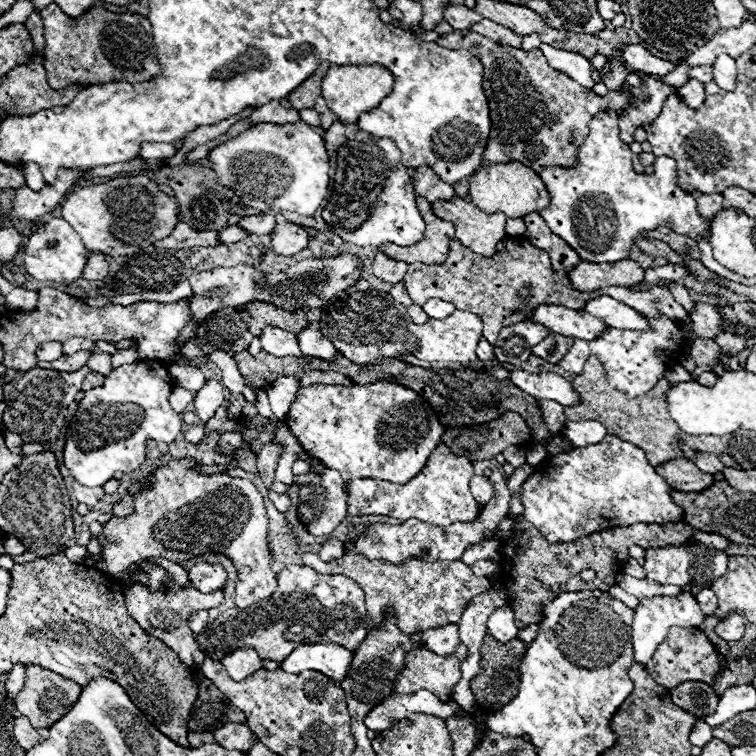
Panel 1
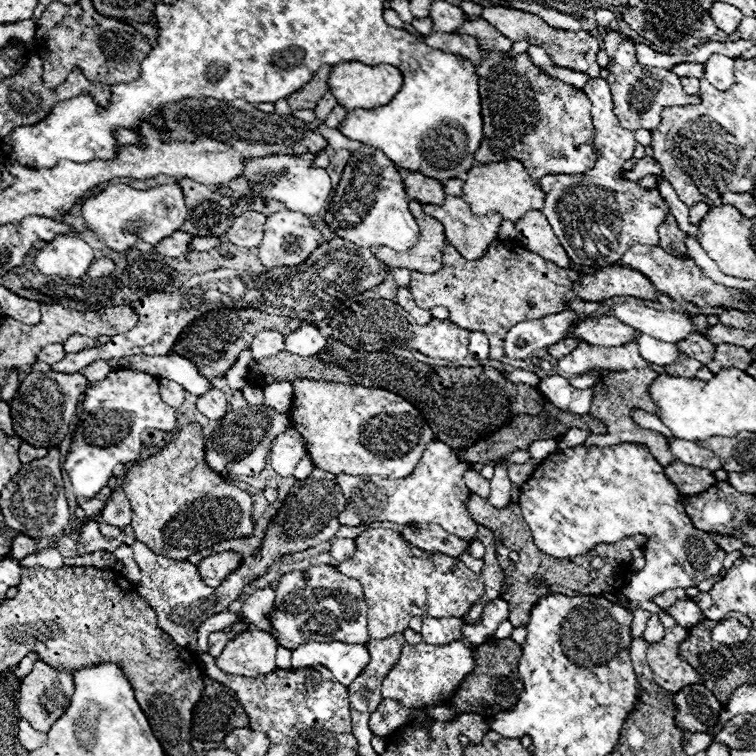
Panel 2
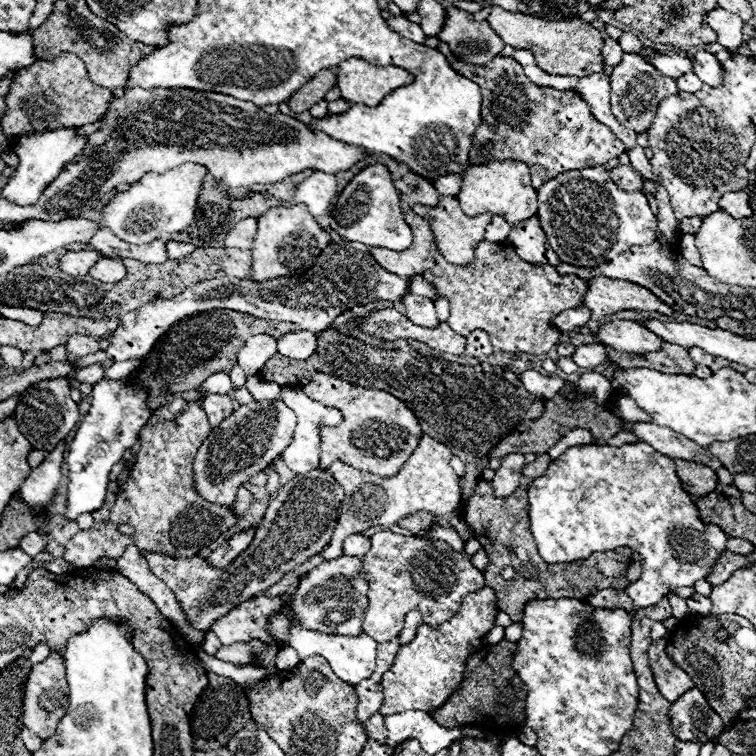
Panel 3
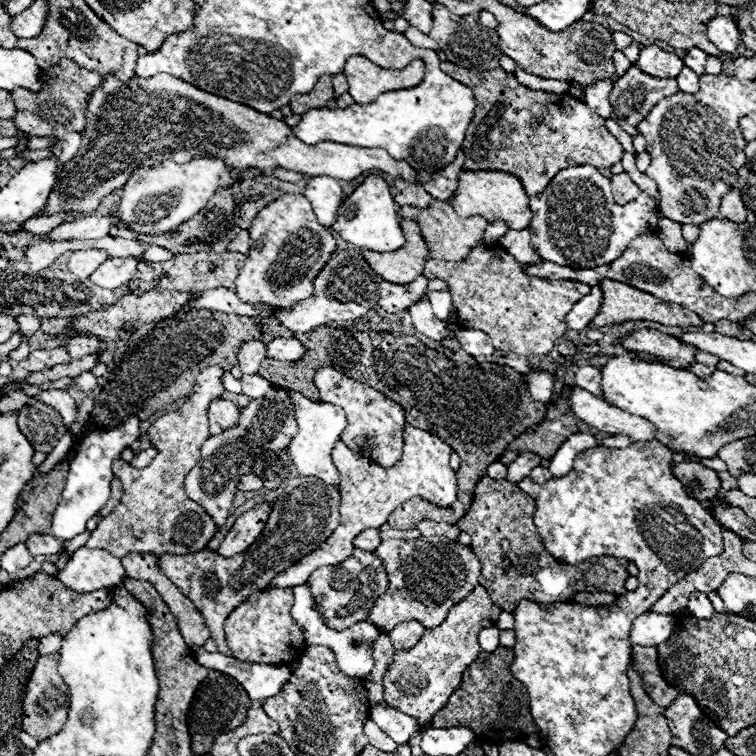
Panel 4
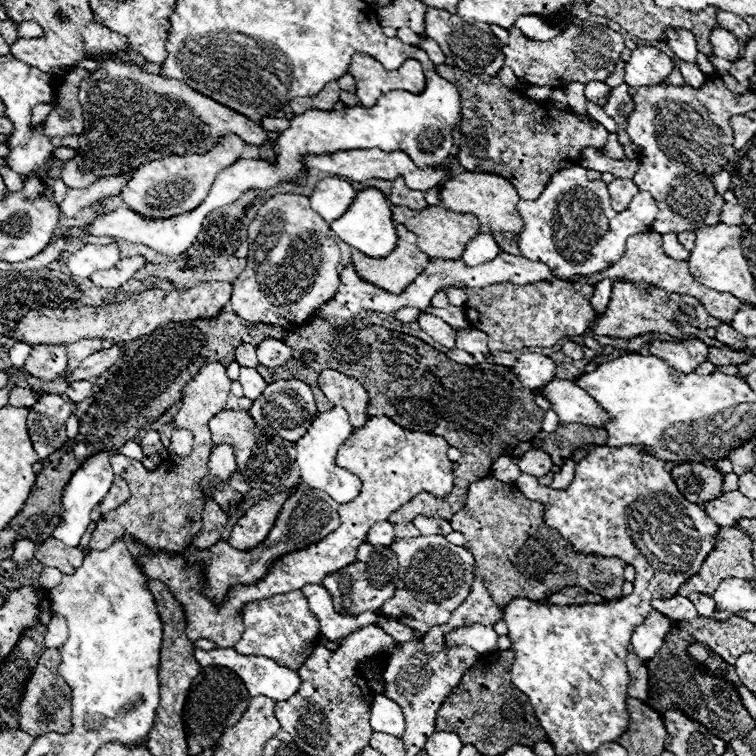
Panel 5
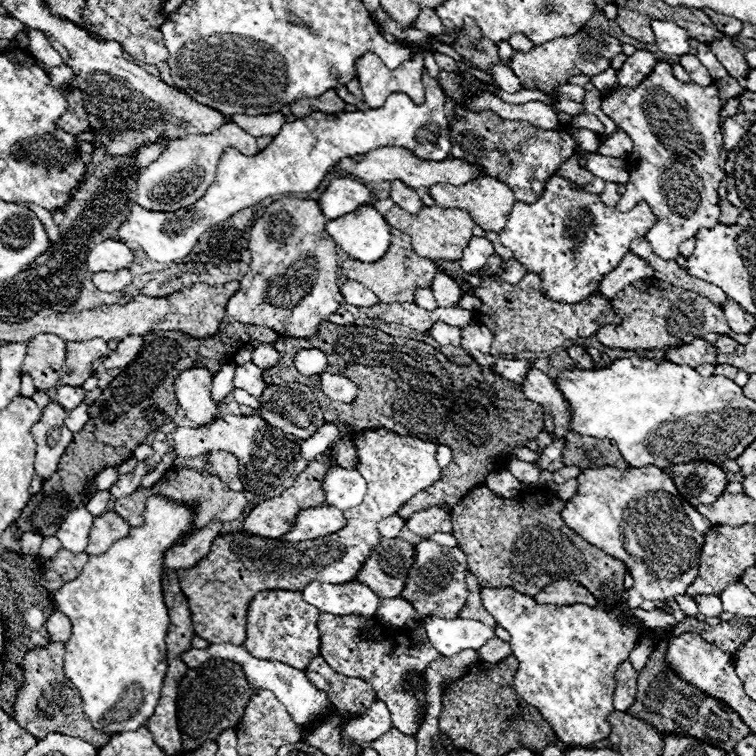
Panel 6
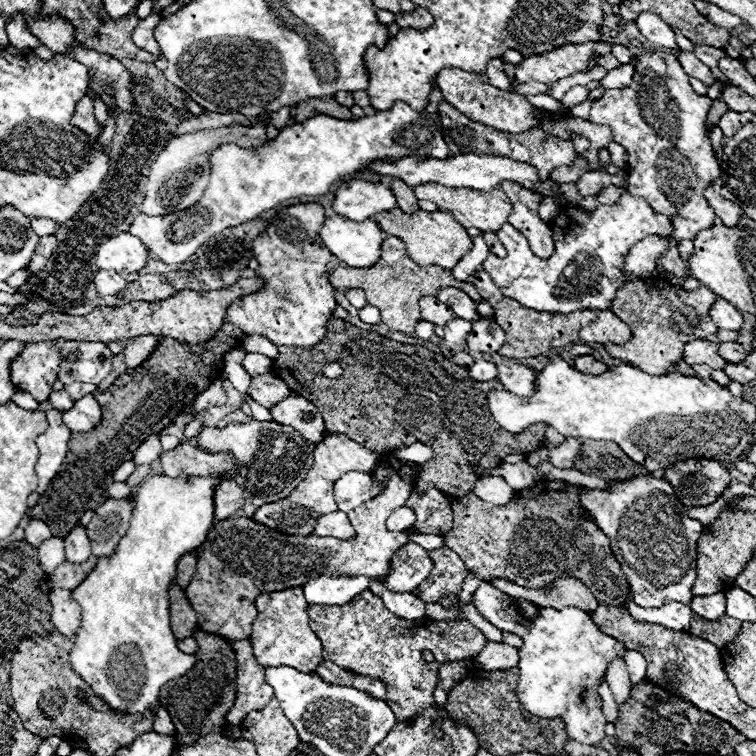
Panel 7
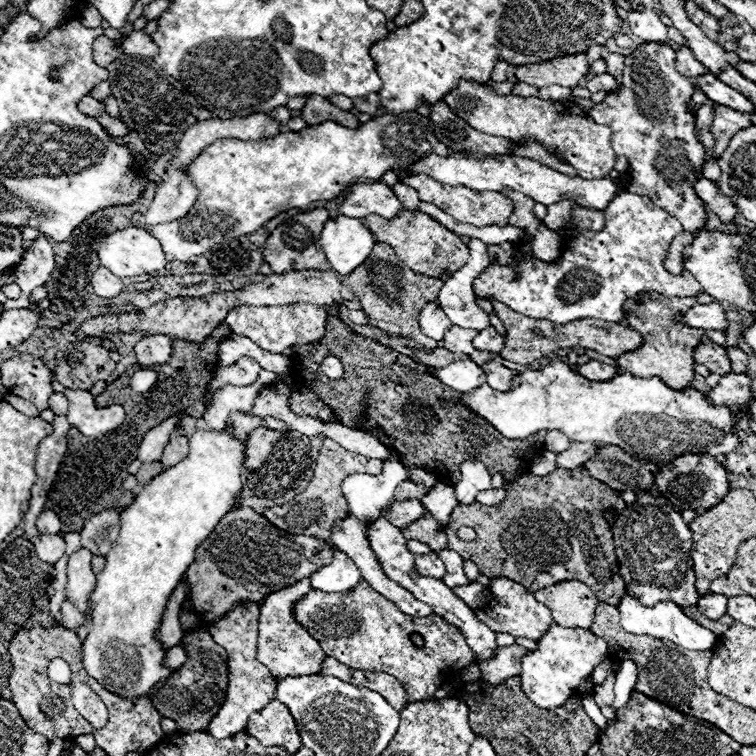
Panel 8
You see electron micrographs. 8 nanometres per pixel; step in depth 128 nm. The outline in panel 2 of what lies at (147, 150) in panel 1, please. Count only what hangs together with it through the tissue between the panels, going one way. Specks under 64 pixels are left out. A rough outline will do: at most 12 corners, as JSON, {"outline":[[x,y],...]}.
{"outline":[[116,128],[114,138],[120,144],[136,144],[138,138],[132,130]]}

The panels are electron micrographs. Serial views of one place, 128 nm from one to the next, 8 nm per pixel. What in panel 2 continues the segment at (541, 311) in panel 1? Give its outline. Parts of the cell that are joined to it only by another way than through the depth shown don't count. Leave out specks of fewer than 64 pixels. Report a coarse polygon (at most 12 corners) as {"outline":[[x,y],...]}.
{"outline":[[614,316],[578,320],[578,340],[606,348],[640,338]]}

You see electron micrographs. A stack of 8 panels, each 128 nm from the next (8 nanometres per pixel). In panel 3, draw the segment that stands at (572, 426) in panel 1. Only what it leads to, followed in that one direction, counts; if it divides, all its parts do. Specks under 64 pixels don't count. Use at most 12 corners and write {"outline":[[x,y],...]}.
{"outline":[[570,430],[560,438],[556,446],[548,450],[548,456],[556,460],[570,446],[595,443],[605,441],[595,439],[588,430]]}

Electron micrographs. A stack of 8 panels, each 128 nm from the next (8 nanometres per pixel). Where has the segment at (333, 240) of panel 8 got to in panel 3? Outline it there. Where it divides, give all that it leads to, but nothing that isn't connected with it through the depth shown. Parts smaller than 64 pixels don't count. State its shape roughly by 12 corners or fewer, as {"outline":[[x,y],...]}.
{"outline":[[388,168],[342,190],[330,226],[346,240],[402,252],[412,244]]}

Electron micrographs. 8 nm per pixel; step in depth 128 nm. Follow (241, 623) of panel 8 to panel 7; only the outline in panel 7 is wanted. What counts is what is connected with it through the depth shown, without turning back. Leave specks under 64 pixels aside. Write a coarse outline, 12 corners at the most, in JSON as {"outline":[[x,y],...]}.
{"outline":[[250,638],[230,642],[236,652],[236,704],[224,730],[238,726],[274,698]]}

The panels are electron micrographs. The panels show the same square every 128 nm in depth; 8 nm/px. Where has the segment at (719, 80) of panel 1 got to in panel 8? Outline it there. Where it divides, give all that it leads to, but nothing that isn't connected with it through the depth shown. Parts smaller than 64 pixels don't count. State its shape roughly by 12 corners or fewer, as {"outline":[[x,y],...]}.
{"outline":[[628,12],[630,32],[646,42],[668,40],[658,14]]}

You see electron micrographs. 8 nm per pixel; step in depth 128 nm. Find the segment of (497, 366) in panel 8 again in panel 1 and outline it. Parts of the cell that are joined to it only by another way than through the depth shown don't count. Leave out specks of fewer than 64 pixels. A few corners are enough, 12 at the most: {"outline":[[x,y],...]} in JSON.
{"outline":[[696,454],[694,464],[702,472],[716,474],[724,470],[716,454]]}

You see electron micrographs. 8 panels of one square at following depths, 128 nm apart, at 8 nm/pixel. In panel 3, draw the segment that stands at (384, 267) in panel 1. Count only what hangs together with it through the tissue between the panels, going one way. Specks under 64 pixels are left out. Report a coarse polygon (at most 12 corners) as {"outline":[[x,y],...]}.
{"outline":[[420,274],[410,278],[410,292],[424,298],[436,296],[434,286]]}

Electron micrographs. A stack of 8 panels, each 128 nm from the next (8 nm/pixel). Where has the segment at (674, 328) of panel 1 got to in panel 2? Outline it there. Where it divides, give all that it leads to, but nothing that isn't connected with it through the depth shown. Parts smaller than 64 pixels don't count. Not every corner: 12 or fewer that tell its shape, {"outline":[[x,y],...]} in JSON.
{"outline":[[580,342],[558,360],[570,376],[590,368],[646,368],[636,342],[600,348]]}

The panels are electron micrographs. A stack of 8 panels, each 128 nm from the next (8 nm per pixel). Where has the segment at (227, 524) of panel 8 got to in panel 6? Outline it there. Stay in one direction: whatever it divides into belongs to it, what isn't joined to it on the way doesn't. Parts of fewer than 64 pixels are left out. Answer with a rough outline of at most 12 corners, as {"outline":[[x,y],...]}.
{"outline":[[354,436],[364,502],[304,544],[220,534],[178,570],[196,636],[246,640],[260,590],[356,578],[378,522],[440,480],[436,444]]}

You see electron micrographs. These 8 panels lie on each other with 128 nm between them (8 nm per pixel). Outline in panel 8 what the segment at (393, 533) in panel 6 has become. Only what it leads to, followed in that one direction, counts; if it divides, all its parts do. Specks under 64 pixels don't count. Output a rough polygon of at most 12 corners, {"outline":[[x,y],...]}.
{"outline":[[420,500],[394,502],[386,518],[402,528],[426,510]]}

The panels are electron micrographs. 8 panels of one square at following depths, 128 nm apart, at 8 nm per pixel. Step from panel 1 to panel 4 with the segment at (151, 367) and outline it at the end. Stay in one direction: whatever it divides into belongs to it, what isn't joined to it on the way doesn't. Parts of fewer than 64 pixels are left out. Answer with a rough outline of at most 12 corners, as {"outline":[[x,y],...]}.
{"outline":[[140,420],[90,430],[70,460],[52,536],[72,540],[110,498]]}

